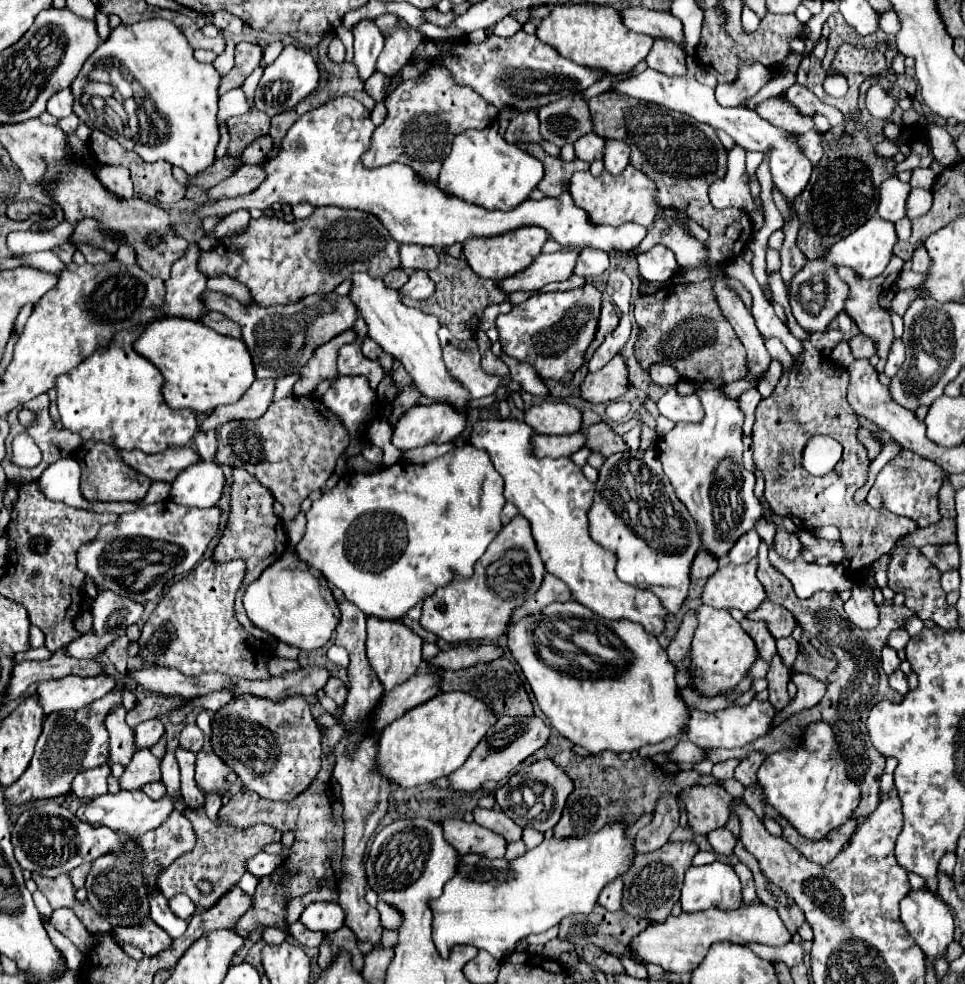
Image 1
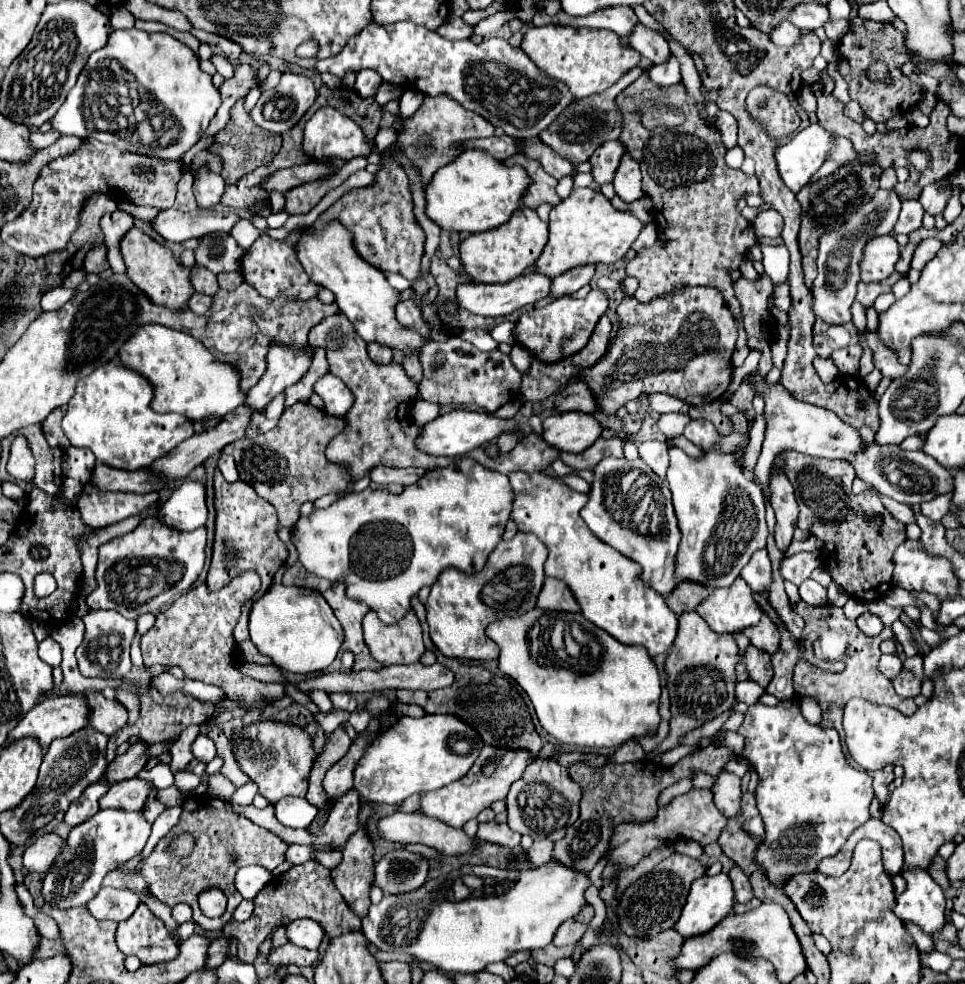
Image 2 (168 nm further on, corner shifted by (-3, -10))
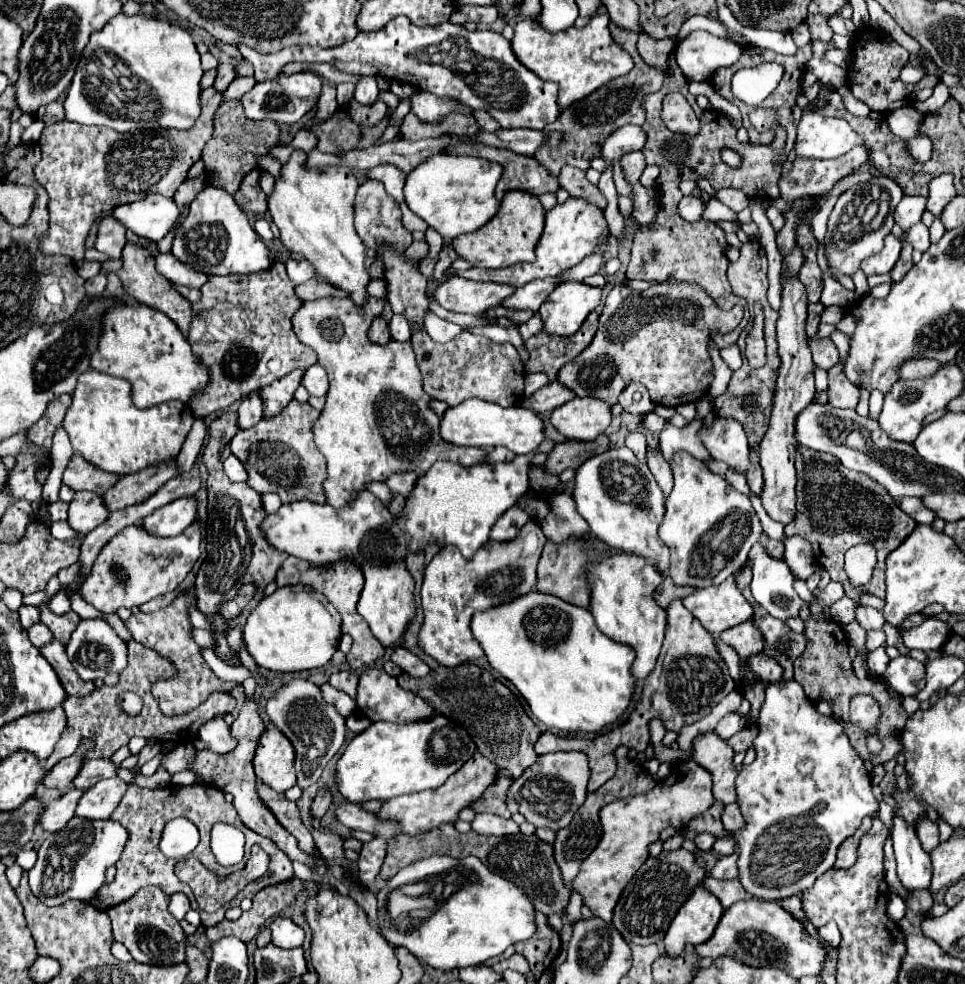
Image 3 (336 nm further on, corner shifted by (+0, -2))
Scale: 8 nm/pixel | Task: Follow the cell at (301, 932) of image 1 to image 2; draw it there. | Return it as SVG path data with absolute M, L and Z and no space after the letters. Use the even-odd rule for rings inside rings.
M292 942L274 948L270 952L270 962L276 966L296 964L296 966L310 966L318 960L318 950L304 950L302 946L294 946Z

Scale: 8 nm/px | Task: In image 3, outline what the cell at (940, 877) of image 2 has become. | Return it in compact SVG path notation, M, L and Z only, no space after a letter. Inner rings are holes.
M921 818L917 822L917 834L919 834L919 840L921 840L925 852L931 852L939 844L937 822L933 822L931 818Z

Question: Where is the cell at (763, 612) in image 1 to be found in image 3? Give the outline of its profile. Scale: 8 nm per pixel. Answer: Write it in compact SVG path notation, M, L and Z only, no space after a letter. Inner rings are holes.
M751 620L725 630L721 634L721 640L725 644L729 644L731 648L735 648L735 652L739 654L741 660L747 660L753 654L759 654L763 650L763 638L759 636L759 630L755 630L755 624Z

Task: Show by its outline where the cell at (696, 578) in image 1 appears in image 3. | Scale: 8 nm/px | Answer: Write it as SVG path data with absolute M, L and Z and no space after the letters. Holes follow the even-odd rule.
M667 576L667 578L657 586L657 590L655 590L653 596L655 596L655 602L657 602L661 608L667 608L671 600L675 600L675 598L685 598L685 596L693 594L693 590L695 590L695 588L691 588L691 586L675 586L675 584L671 582L671 578Z

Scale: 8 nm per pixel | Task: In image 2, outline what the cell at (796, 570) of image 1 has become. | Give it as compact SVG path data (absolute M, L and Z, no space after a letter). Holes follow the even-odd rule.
M804 580L802 584L800 584L800 598L806 602L806 604L826 604L828 602L828 596L826 596L826 588L824 586L820 586L818 582L814 582L814 580Z

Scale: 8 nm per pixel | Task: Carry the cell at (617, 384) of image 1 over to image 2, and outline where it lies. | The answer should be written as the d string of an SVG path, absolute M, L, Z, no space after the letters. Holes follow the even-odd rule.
M570 382L556 398L556 408L560 412L584 412L584 414L594 414L598 412L598 404L594 402L594 394L590 388L586 388L584 382Z

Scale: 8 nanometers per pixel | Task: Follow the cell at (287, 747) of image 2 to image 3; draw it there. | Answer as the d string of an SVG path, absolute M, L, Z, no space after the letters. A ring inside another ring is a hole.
M273 726L263 732L255 754L255 774L275 792L287 792L295 786L295 750L291 742Z

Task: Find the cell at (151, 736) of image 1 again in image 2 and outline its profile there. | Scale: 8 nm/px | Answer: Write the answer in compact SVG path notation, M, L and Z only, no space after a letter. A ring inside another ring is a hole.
M138 740L136 744L130 744L126 754L122 754L114 762L110 762L110 770L106 772L106 780L112 784L112 782L120 782L120 780L138 776L138 772L148 762L148 748L150 748L150 744L146 744L142 740Z

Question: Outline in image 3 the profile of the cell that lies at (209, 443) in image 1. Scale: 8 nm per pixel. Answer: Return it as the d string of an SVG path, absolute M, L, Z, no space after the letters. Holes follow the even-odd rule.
M233 454L223 462L223 468L231 482L247 482L247 472L245 472L243 464Z

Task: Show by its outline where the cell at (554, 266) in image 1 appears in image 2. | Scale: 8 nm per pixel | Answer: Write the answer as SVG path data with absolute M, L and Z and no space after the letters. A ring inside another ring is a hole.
M528 272L506 284L464 284L458 286L458 302L462 308L480 316L506 316L526 304L536 304L550 294L552 278L538 272Z

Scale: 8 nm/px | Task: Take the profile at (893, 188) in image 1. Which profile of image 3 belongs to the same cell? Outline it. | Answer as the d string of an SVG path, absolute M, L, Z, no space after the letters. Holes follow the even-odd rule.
M903 196L903 200L897 204L895 210L895 222L907 230L913 224L921 222L921 214L925 212L927 200L923 196Z

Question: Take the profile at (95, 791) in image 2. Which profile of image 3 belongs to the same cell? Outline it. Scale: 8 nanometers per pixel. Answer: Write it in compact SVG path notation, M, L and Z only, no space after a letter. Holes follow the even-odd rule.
M69 790L69 792L65 792L65 794L61 794L57 800L49 802L49 804L43 808L37 824L39 824L45 832L49 832L49 834L53 834L53 832L61 830L63 826L67 826L67 822L69 822L69 820L73 818L73 814L75 814L75 806L77 806L81 794L83 794L83 792L79 792L79 790Z

